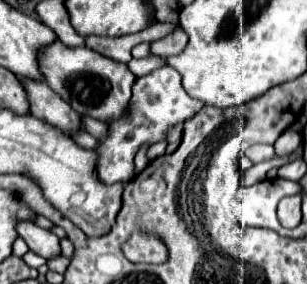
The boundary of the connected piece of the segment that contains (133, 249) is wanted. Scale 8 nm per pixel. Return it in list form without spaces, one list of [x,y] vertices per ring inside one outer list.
[[[133,231],[131,237],[121,247],[123,255],[133,263],[165,263],[167,247],[165,243],[147,231]]]

